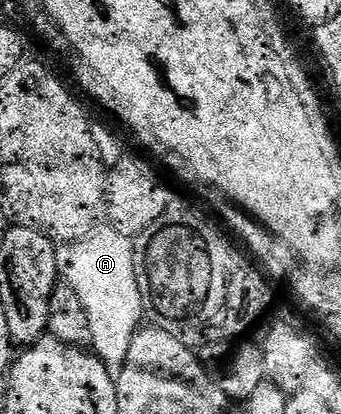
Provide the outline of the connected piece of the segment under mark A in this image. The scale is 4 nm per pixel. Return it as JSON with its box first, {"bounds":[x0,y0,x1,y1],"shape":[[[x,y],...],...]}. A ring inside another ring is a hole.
{"bounds":[57,225,146,369],"shape":[[[104,225],[93,231],[89,238],[57,250],[59,274],[63,282],[78,293],[90,317],[91,346],[110,369],[123,367],[130,341],[138,327],[136,322],[146,312],[146,295],[138,274],[138,247],[132,243],[135,243],[133,236],[123,235],[111,225]]]}

